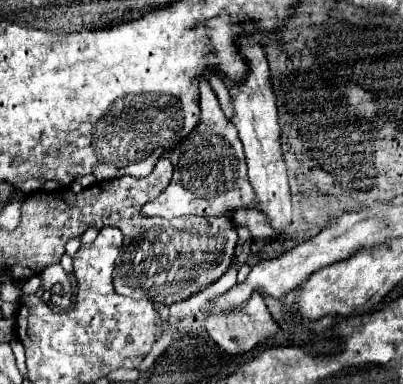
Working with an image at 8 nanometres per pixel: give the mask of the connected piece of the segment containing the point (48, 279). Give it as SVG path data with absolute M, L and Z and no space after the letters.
M54 264L45 268L40 273L41 287L44 287L46 291L50 291L54 283L61 283L63 287L63 294L71 297L71 285L67 278L67 274L60 264Z

